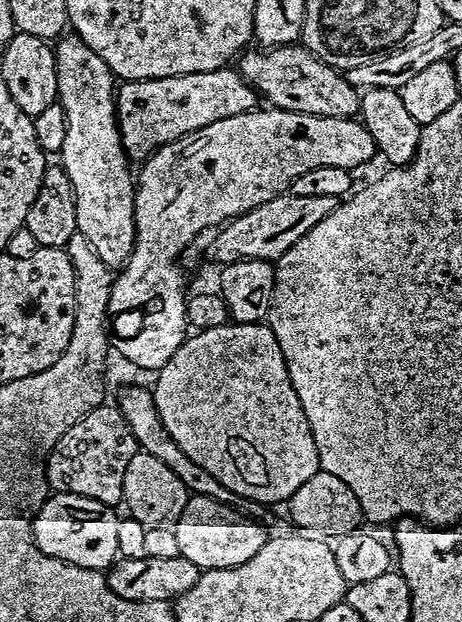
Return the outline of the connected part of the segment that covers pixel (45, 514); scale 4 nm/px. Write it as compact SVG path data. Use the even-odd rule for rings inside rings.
M54 492L51 496L53 497L40 504L31 523L41 552L84 569L108 570L109 566L118 560L120 554L119 529L121 517L117 513L118 510L112 505L104 505L99 499L87 499L87 495Z

